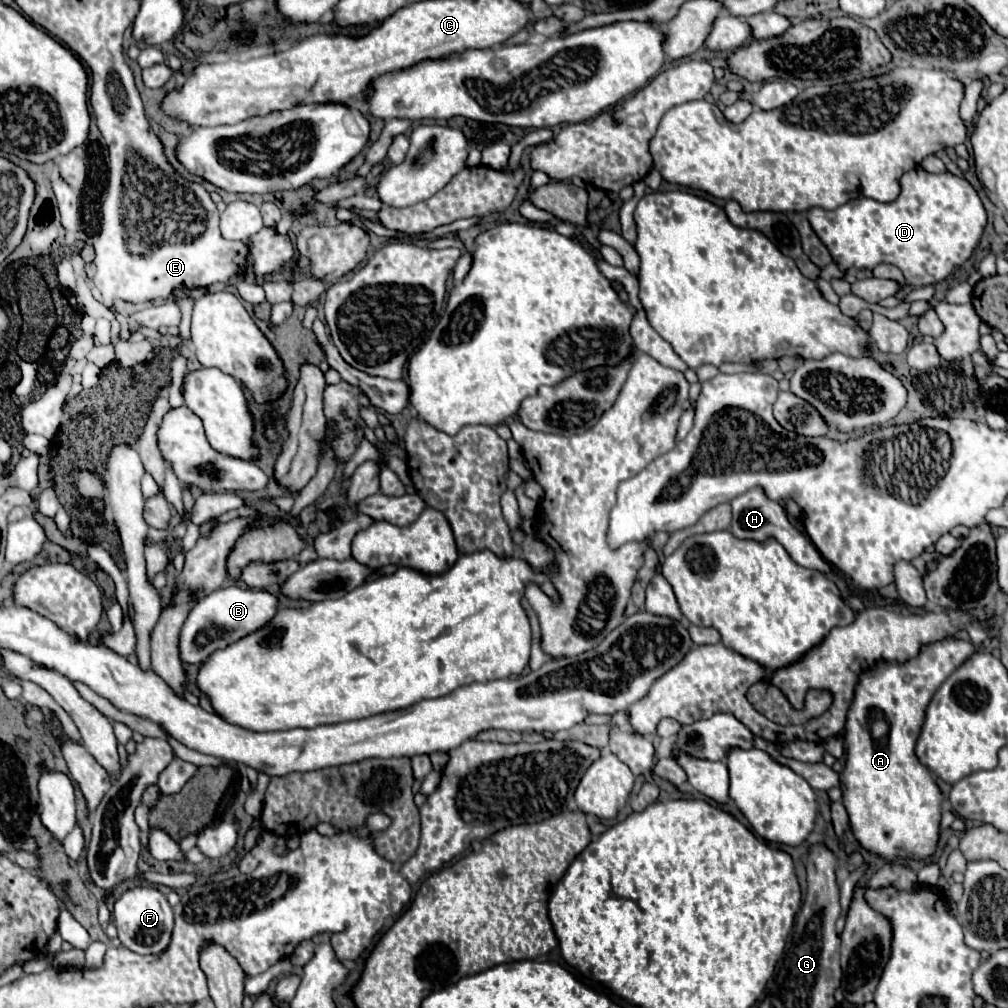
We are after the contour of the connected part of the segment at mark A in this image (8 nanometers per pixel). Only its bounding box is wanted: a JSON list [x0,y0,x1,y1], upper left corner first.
[839,638,975,862]

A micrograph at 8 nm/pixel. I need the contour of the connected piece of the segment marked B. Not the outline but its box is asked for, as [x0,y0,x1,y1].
[179,586,277,664]

